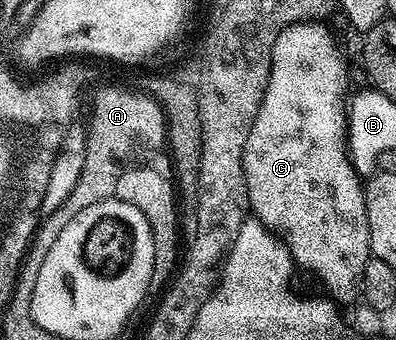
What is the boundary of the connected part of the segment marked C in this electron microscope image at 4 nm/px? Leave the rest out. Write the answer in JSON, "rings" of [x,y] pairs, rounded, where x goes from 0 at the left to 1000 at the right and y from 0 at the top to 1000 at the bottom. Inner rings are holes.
{"rings":[[[806,62],[745,65],[740,76],[725,76],[692,118],[687,144],[687,185],[682,188],[682,218],[672,265],[657,294],[641,365],[621,400],[616,435],[616,515],[621,518],[621,553],[626,556],[626,600],[644,650],[659,653],[669,674],[707,703],[737,756],[740,774],[758,782],[778,806],[790,806],[803,826],[818,838],[816,862],[836,885],[851,894],[879,888],[889,874],[912,862],[909,826],[919,809],[919,791],[934,756],[934,682],[929,679],[929,638],[924,635],[924,588],[919,585],[922,538],[912,515],[902,512],[889,456],[879,447],[879,338],[874,332],[874,279],[879,265],[879,194],[869,185],[869,171],[859,162],[859,147],[848,138],[848,124],[838,115],[833,91]]]}

